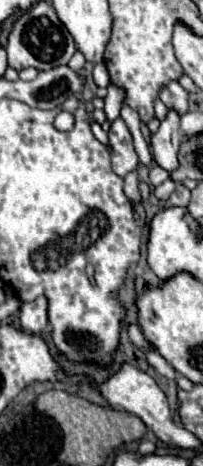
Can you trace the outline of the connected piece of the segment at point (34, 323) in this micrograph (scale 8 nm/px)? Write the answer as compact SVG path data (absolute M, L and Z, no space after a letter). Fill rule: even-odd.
M44 296L34 302L26 302L20 306L20 324L22 330L40 334L48 326L48 300Z

